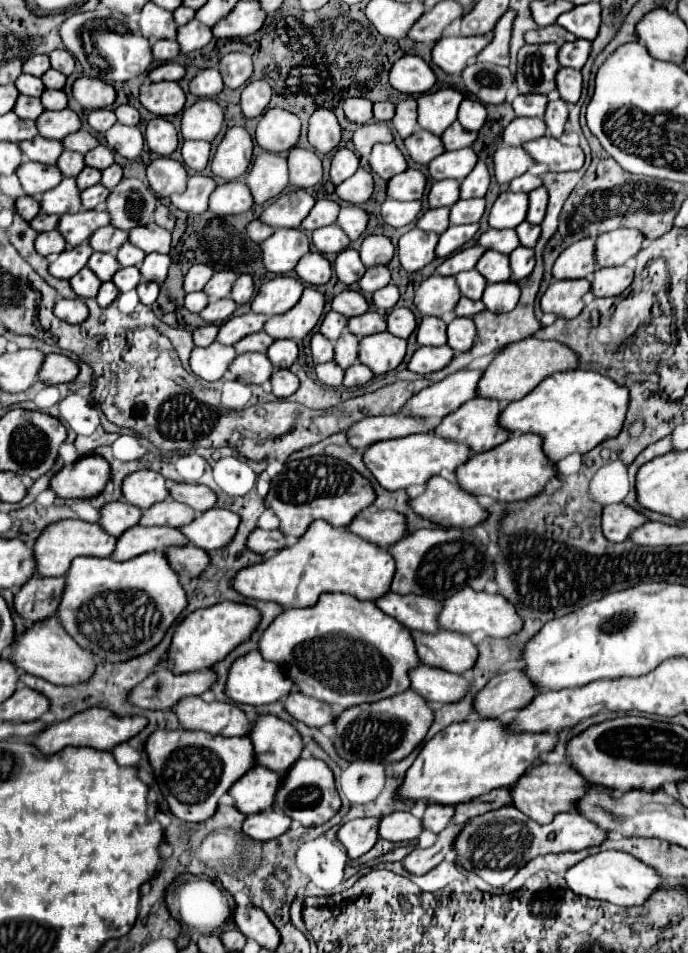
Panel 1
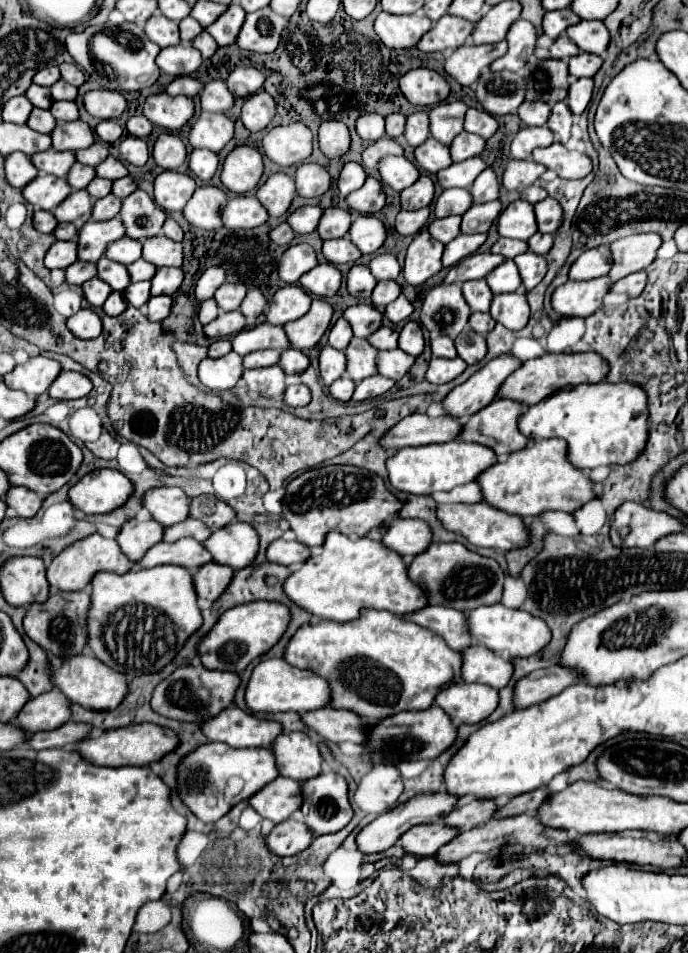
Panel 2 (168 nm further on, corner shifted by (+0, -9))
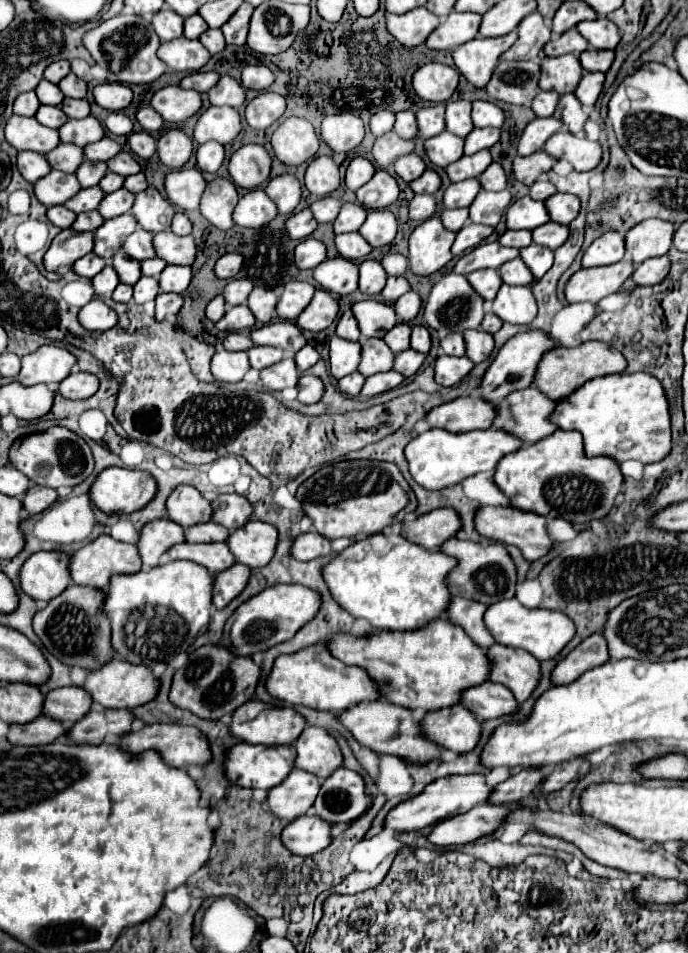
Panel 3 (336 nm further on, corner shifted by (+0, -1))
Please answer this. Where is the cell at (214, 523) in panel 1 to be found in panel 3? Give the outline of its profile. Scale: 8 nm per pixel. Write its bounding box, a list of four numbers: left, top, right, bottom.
[227,519,277,567]

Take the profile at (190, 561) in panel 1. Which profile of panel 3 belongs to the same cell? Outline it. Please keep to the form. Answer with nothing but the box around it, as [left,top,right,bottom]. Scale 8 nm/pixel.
[213,563,249,609]

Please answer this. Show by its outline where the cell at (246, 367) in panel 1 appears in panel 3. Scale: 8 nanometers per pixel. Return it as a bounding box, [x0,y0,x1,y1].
[259,359,299,391]

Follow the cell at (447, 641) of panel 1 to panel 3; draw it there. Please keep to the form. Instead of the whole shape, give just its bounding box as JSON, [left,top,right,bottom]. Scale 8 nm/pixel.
[487,643,539,703]

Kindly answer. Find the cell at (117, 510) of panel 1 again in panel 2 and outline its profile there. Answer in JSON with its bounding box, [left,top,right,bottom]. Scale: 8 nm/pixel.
[117,519,165,561]

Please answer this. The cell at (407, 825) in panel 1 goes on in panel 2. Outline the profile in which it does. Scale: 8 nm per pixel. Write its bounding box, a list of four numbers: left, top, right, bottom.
[399,823,459,857]

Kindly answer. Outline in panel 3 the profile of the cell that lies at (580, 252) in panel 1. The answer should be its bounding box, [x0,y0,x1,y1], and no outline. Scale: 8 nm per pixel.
[581,231,625,267]

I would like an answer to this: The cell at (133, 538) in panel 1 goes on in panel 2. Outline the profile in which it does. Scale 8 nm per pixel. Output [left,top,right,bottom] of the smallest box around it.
[139,539,213,571]

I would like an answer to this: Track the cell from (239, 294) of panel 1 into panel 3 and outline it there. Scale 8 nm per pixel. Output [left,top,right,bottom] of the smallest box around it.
[247,287,277,323]

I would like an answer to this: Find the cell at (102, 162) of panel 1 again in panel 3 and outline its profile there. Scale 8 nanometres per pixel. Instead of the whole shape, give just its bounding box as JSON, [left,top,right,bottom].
[107,151,139,177]

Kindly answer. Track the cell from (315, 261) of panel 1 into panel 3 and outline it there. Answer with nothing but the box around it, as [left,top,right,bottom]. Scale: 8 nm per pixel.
[313,257,359,295]

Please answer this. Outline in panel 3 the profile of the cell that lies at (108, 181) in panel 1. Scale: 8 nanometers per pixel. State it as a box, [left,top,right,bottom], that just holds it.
[123,173,147,193]

